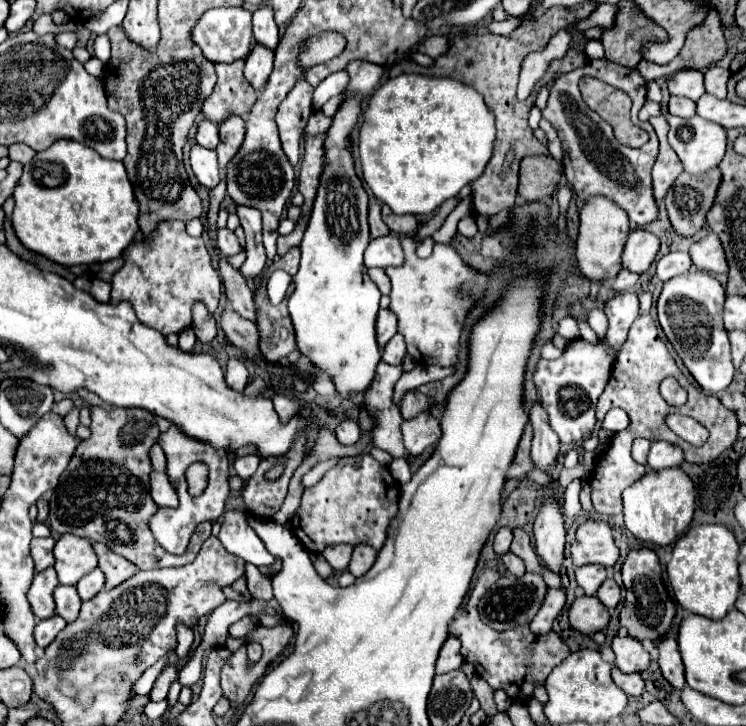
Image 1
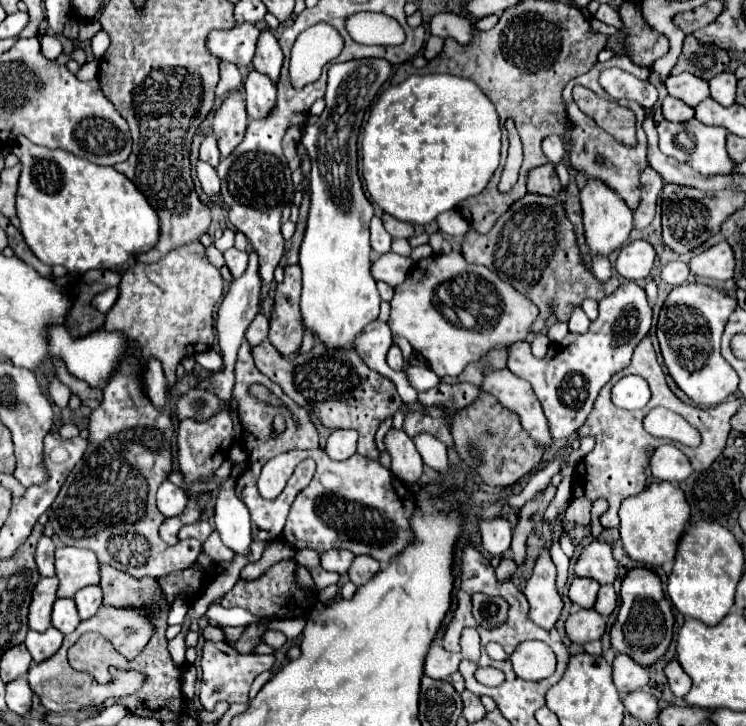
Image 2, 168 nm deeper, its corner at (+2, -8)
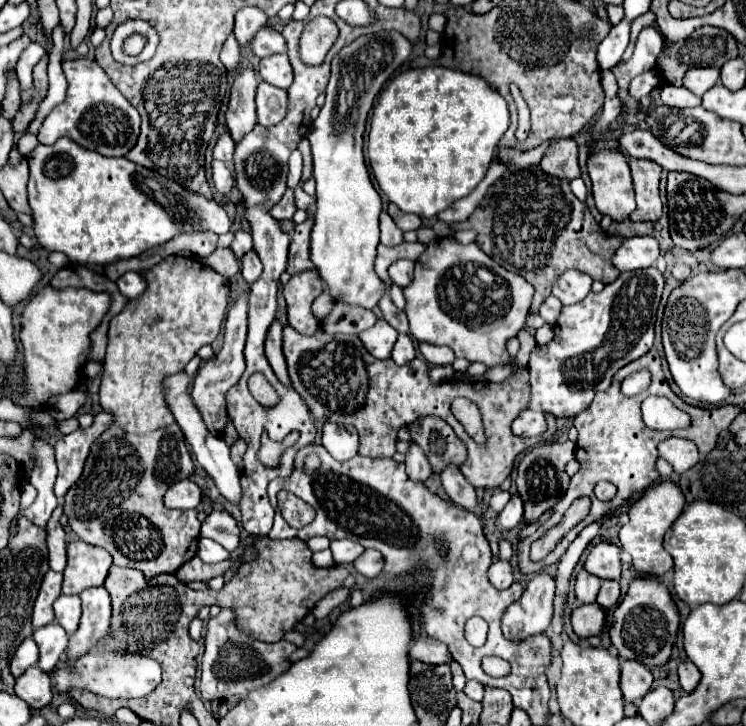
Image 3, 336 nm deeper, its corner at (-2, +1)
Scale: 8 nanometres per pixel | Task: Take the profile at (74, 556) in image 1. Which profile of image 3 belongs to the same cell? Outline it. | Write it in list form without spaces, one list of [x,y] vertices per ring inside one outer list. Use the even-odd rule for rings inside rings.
[[[72,541],[66,549],[68,565],[64,569],[62,593],[76,595],[86,587],[104,583],[112,565],[112,557],[102,547],[86,545],[84,541]]]

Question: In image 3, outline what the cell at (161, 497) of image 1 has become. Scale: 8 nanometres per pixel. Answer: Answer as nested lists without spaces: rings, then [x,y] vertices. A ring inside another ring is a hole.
[[[192,479],[176,481],[164,495],[164,505],[170,509],[194,509],[200,503],[200,487]]]

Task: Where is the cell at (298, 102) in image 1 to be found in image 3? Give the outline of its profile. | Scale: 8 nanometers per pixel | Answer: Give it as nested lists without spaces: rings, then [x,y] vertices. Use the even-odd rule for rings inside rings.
[[[316,17],[304,25],[300,37],[300,59],[304,65],[318,67],[338,39],[338,27],[328,17]]]

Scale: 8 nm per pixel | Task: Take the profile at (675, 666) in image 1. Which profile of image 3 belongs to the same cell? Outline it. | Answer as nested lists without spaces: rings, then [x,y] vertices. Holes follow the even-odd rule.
[[[682,661],[678,665],[678,675],[680,675],[680,685],[686,693],[690,693],[700,681],[700,671],[692,661]]]

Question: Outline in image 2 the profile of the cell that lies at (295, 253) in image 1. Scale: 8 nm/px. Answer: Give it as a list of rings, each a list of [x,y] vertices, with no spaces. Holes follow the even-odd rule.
[[[286,266],[284,282],[276,286],[268,336],[268,340],[278,348],[282,356],[294,356],[302,344],[304,324],[300,314],[300,292],[302,292],[300,266]]]

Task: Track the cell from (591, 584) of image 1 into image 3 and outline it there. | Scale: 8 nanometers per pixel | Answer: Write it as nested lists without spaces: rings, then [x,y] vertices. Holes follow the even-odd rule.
[[[580,571],[576,575],[576,597],[582,601],[582,603],[594,603],[596,597],[598,597],[598,591],[600,591],[600,585],[602,585],[602,579],[590,575],[588,571]]]

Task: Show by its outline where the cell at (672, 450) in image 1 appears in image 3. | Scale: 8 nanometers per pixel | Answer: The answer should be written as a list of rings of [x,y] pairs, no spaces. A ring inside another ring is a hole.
[[[668,437],[658,445],[658,453],[672,465],[674,473],[684,473],[698,463],[698,447],[688,439]]]

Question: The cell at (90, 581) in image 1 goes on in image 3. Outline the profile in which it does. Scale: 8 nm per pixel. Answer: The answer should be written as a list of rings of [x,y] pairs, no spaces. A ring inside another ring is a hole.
[[[88,587],[80,593],[82,599],[82,619],[76,633],[70,635],[70,643],[66,649],[66,655],[70,661],[76,661],[80,655],[84,655],[90,647],[96,645],[96,641],[108,631],[110,627],[110,595],[108,591],[100,587]]]

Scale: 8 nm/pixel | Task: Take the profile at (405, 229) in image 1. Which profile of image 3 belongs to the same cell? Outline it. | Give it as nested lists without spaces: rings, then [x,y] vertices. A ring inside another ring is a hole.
[[[394,203],[388,205],[388,213],[390,213],[390,217],[394,219],[394,223],[396,223],[402,231],[412,231],[412,229],[418,229],[418,227],[420,227],[420,217],[418,217],[418,215],[408,215],[408,213],[400,211]]]

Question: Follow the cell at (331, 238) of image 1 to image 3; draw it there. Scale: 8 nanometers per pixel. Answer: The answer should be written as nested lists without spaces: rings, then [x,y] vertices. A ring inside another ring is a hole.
[[[378,31],[378,35],[366,35],[346,45],[332,59],[326,103],[308,131],[316,179],[316,219],[310,235],[310,259],[326,283],[332,301],[342,301],[352,307],[374,309],[386,291],[374,273],[382,201],[364,163],[362,135],[374,97],[410,53],[410,41],[396,31]]]

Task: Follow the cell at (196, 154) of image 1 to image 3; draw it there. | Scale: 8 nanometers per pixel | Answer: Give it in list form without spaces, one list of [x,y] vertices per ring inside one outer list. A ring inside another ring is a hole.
[[[212,161],[212,181],[220,193],[228,193],[234,187],[234,177],[222,161]]]

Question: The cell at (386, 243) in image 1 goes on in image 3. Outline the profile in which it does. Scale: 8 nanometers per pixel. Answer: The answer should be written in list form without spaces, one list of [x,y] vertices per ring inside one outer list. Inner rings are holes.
[[[398,259],[396,263],[392,263],[388,267],[388,275],[392,277],[392,281],[398,287],[406,287],[410,283],[412,271],[414,271],[414,261],[410,261],[410,259]]]

